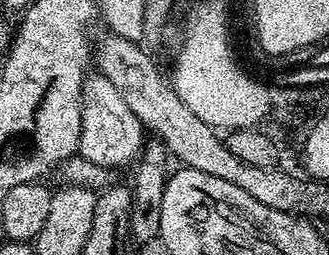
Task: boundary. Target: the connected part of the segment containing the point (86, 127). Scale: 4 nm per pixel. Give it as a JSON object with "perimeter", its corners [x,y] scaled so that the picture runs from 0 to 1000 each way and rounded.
{"perimeter":[[[286,282],[249,329],[249,514],[237,604],[286,643],[356,659],[416,624],[438,569],[438,498],[401,455],[389,408],[365,392],[365,361],[313,290]]]}

